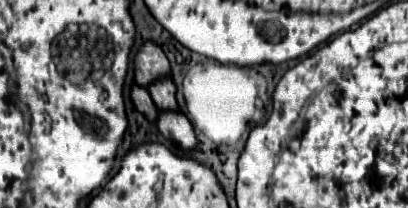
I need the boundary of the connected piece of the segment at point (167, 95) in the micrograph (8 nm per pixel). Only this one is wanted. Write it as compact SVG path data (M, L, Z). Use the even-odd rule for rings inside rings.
M164 78L164 82L156 82L148 92L158 110L180 110L176 104L176 86L170 78Z

